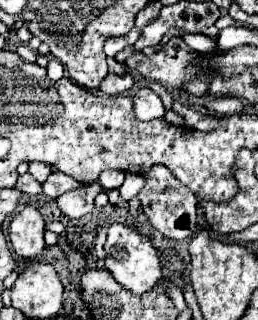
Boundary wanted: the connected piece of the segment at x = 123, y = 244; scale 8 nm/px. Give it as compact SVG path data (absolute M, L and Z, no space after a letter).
M112 224L110 226L108 240L106 240L106 254L108 256L106 256L104 268L108 268L112 272L116 282L124 284L124 288L128 288L134 294L150 292L152 286L156 286L162 280L160 258L158 258L158 252L154 250L150 238L138 234L132 228L126 228L124 224Z

